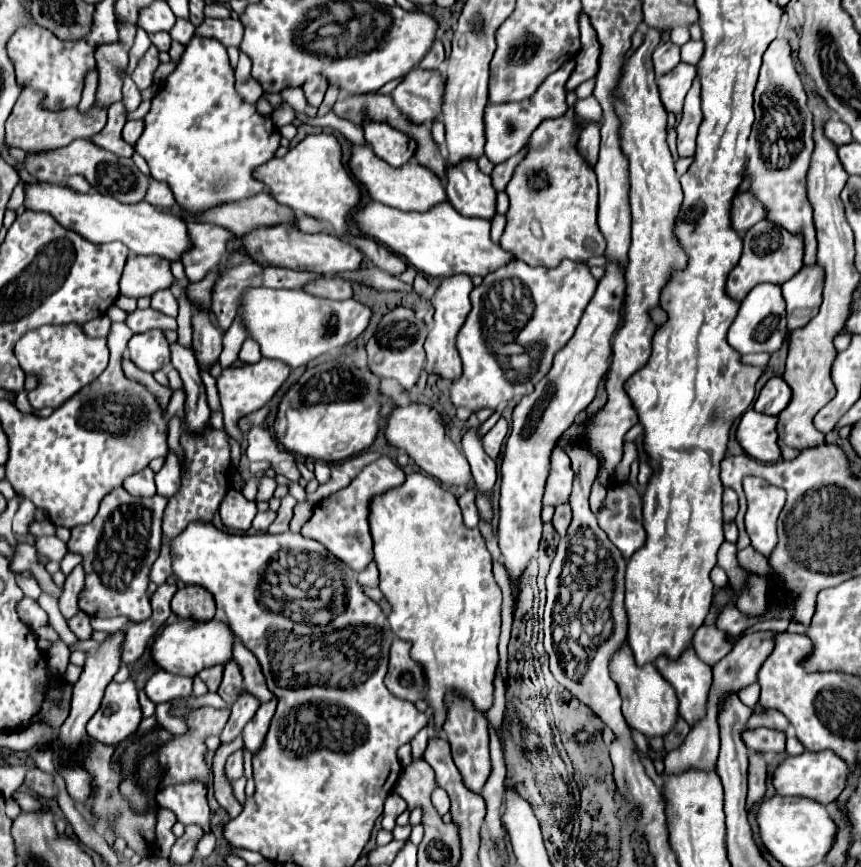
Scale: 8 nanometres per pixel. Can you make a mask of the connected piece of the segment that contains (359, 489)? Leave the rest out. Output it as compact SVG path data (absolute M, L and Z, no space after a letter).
M381 456L379 460L363 468L363 472L359 472L359 476L355 476L355 480L351 480L347 488L341 488L339 492L335 492L335 496L327 496L327 500L321 500L313 508L313 516L301 528L301 534L305 538L321 542L333 556L337 556L339 560L361 572L373 560L373 542L367 522L369 498L377 492L385 492L389 488L403 484L403 480L405 472L397 464L393 464L387 456Z

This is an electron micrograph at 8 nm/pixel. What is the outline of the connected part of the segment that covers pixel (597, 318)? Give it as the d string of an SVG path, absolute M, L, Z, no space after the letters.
M605 264L605 274L583 312L573 338L555 354L549 374L535 384L535 390L521 398L513 410L511 434L501 462L501 498L499 498L499 548L509 572L511 586L539 550L541 540L541 496L549 476L549 456L559 436L593 402L603 376L609 370L611 342L621 324L625 302L625 274L615 264Z

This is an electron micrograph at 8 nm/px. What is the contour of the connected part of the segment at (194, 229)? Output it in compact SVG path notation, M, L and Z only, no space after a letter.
M191 222L189 236L193 248L183 254L181 262L185 266L185 274L191 282L199 282L205 274L219 266L219 262L227 256L227 240L235 236L227 232L227 228L219 228L217 224Z

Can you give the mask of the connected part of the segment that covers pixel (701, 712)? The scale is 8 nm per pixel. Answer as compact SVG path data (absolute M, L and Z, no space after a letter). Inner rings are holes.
M691 648L683 652L683 658L675 662L661 658L659 662L655 662L655 666L661 672L661 676L675 688L679 696L679 714L689 724L689 728L693 728L707 714L707 692L711 692L711 666L701 662Z

